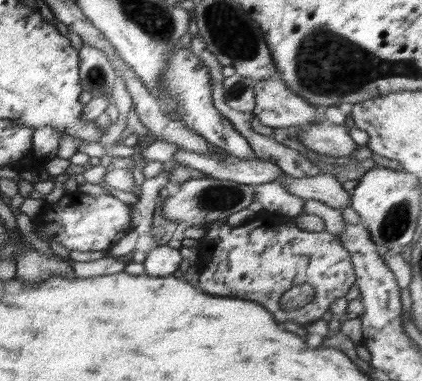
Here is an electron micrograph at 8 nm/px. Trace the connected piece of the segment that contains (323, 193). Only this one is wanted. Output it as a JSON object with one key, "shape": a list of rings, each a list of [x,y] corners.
{"shape":[[[321,172],[319,175],[305,178],[283,175],[279,181],[287,192],[291,192],[305,201],[320,200],[341,212],[347,208],[349,200],[352,198],[351,192],[345,191],[342,183],[329,173]]]}

